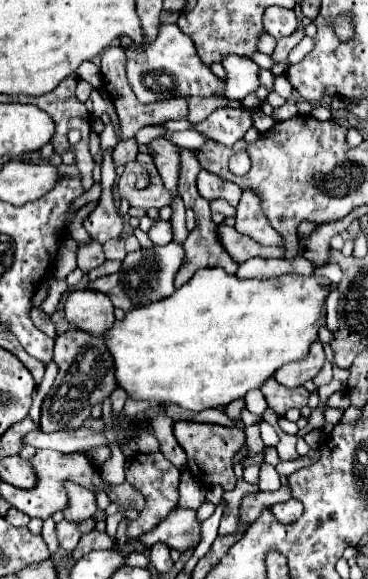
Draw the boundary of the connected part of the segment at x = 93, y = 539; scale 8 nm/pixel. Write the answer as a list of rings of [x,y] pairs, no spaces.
[[[93,529],[91,533],[85,533],[79,541],[79,545],[73,551],[73,559],[81,559],[85,553],[93,551],[93,549],[111,549],[117,545],[117,539],[109,537],[107,533],[99,533],[97,529]]]

